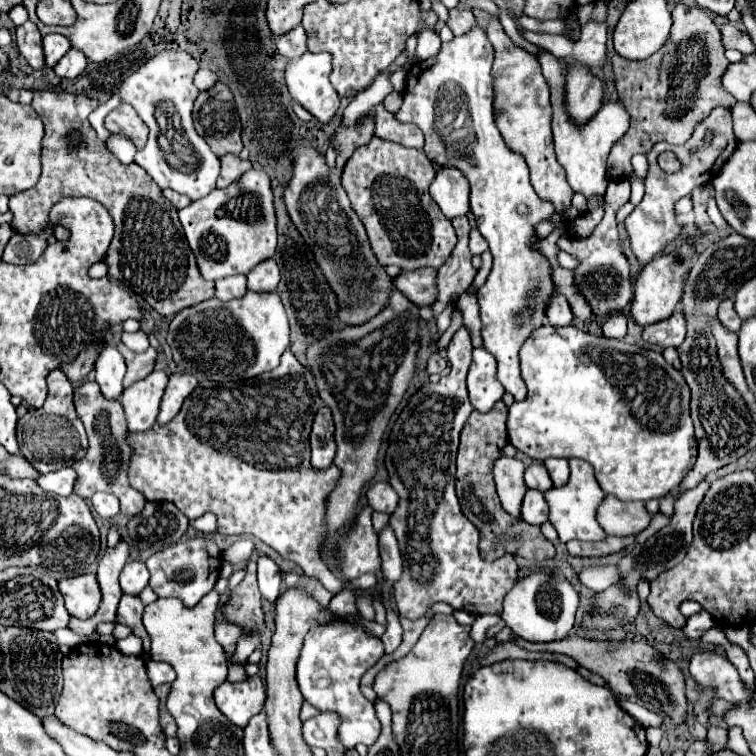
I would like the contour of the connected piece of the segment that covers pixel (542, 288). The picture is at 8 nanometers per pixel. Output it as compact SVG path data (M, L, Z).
M475 26L471 32L459 38L453 38L451 42L443 44L435 60L417 62L411 68L411 72L407 74L407 88L403 92L403 106L395 116L401 122L411 122L421 128L421 132L425 134L425 154L437 168L457 168L469 180L471 212L477 220L479 232L489 242L489 250L493 254L493 270L485 286L479 288L477 292L477 300L481 306L481 320L483 320L483 330L481 330L483 344L497 358L499 382L505 386L507 392L513 394L515 400L525 400L527 386L519 370L519 350L535 328L541 328L543 324L547 324L545 308L555 294L551 264L539 250L533 250L531 244L539 240L535 234L535 226L541 220L551 218L555 214L555 206L549 200L541 200L535 194L529 180L529 168L525 158L519 152L509 150L499 130L495 128L493 88L491 88L493 58L495 58L493 46L479 26Z

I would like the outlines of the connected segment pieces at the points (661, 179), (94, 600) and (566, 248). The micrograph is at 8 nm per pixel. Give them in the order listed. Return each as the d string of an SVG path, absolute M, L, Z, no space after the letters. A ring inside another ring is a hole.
M715 108L701 124L699 128L693 132L691 140L687 140L683 146L673 146L667 142L659 142L655 144L655 148L647 154L649 160L649 174L645 178L645 198L641 200L641 204L637 204L637 208L627 216L625 220L625 230L629 234L629 242L631 242L631 250L635 254L635 258L639 260L641 266L649 264L653 258L661 256L661 252L665 250L665 246L673 240L677 240L683 234L683 226L677 222L675 216L675 202L687 194L691 194L691 190L695 186L703 186L707 182L713 180L715 176L715 162L719 162L719 166L723 166L723 162L735 152L737 148L737 140L733 134L733 124L731 124L731 110L729 108ZM711 132L711 144L705 144L705 134ZM663 150L671 150L673 154L677 154L681 168L675 174L667 174L659 168L657 164L657 156ZM691 150L699 150L699 154L691 154Z
M82 574L58 581L58 588L65 598L65 608L75 618L91 618L101 602L101 590L95 574Z
M629 180L609 182L605 196L605 216L601 224L595 228L595 232L587 240L559 240L563 252L569 252L581 260L581 266L575 270L575 282L577 288L583 292L583 296L589 300L595 314L611 314L627 310L633 298L633 286L629 282L629 262L621 252L615 222L615 210L621 208L625 202L629 202L629 192L631 192Z

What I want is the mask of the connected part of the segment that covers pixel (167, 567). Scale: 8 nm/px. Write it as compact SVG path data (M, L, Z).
M189 538L187 542L177 542L147 560L147 568L151 572L151 588L159 598L175 596L187 608L195 606L207 592L211 592L213 584L219 578L219 566L211 564L209 556L219 556L221 550L209 538Z

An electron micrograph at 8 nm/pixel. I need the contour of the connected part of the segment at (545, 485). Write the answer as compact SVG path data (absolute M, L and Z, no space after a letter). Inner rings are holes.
M535 462L535 464L531 464L531 466L525 470L525 484L527 484L529 488L539 490L539 492L547 492L549 488L553 488L551 476L549 476L547 468L545 468L541 462Z

